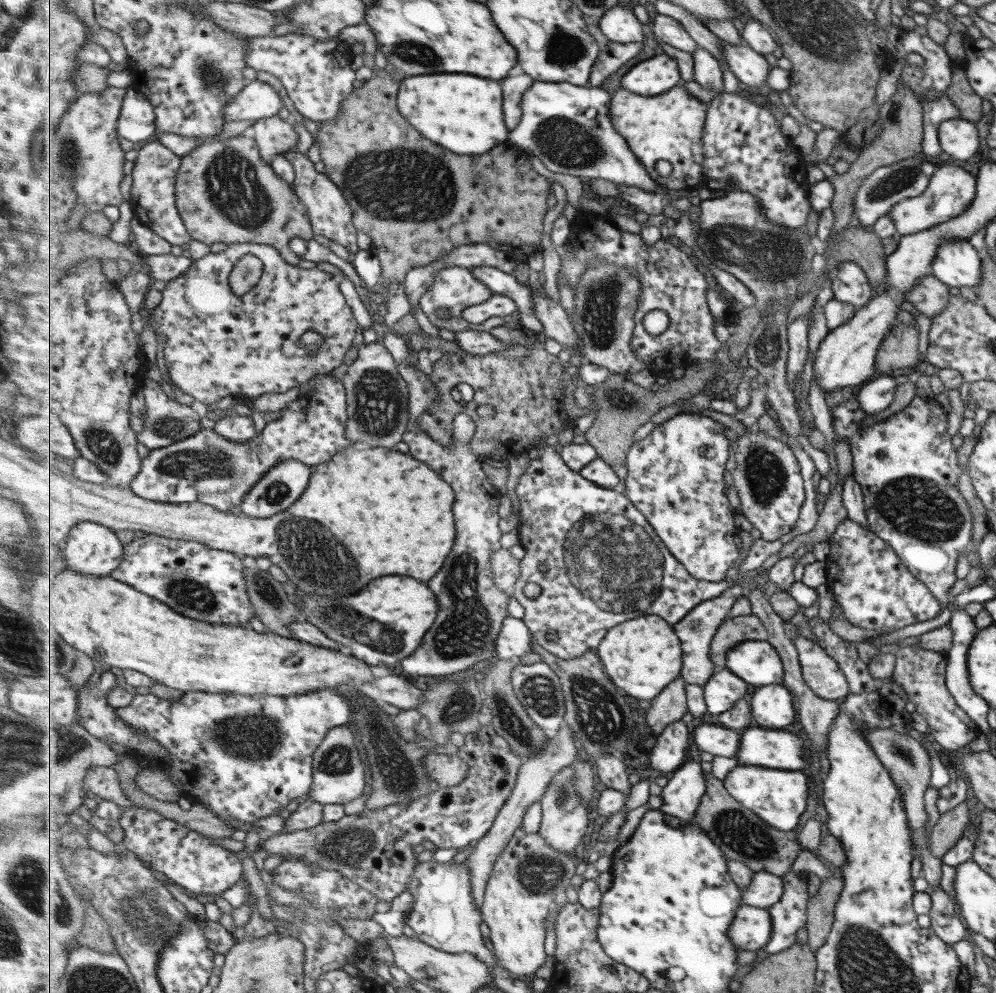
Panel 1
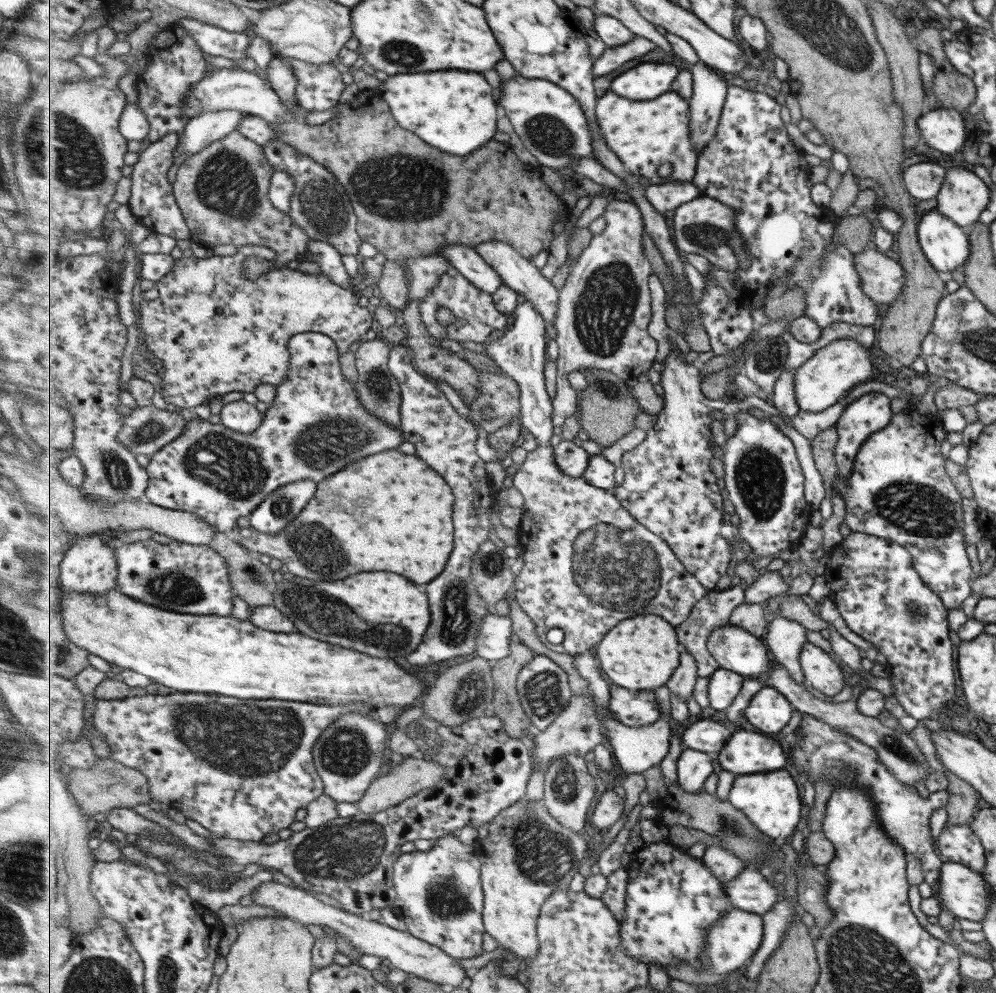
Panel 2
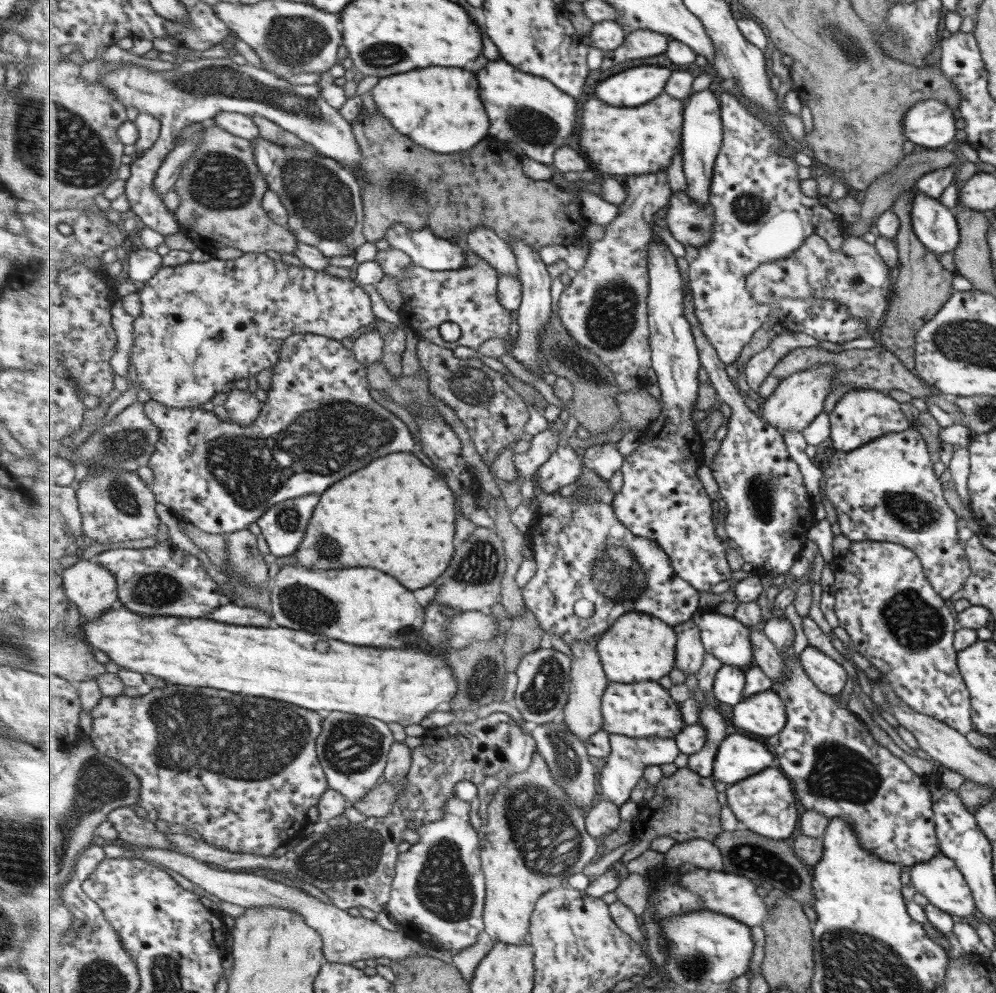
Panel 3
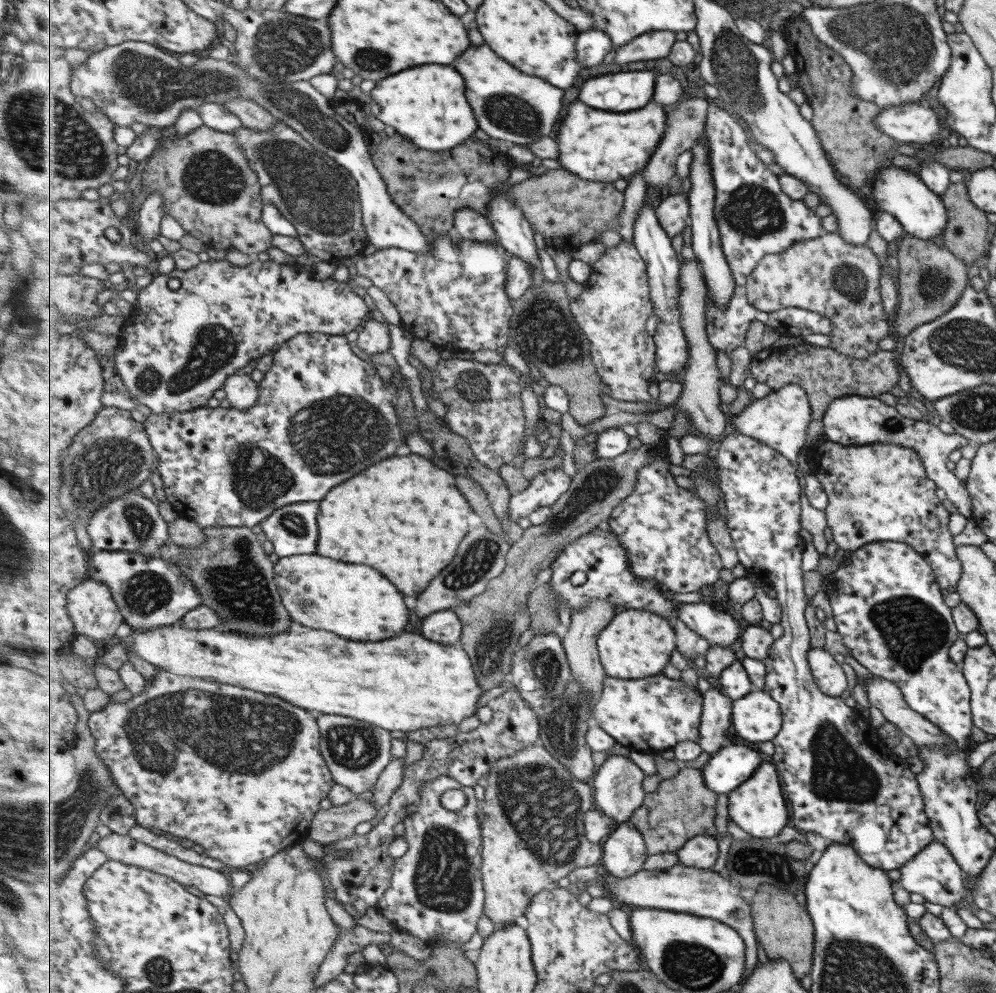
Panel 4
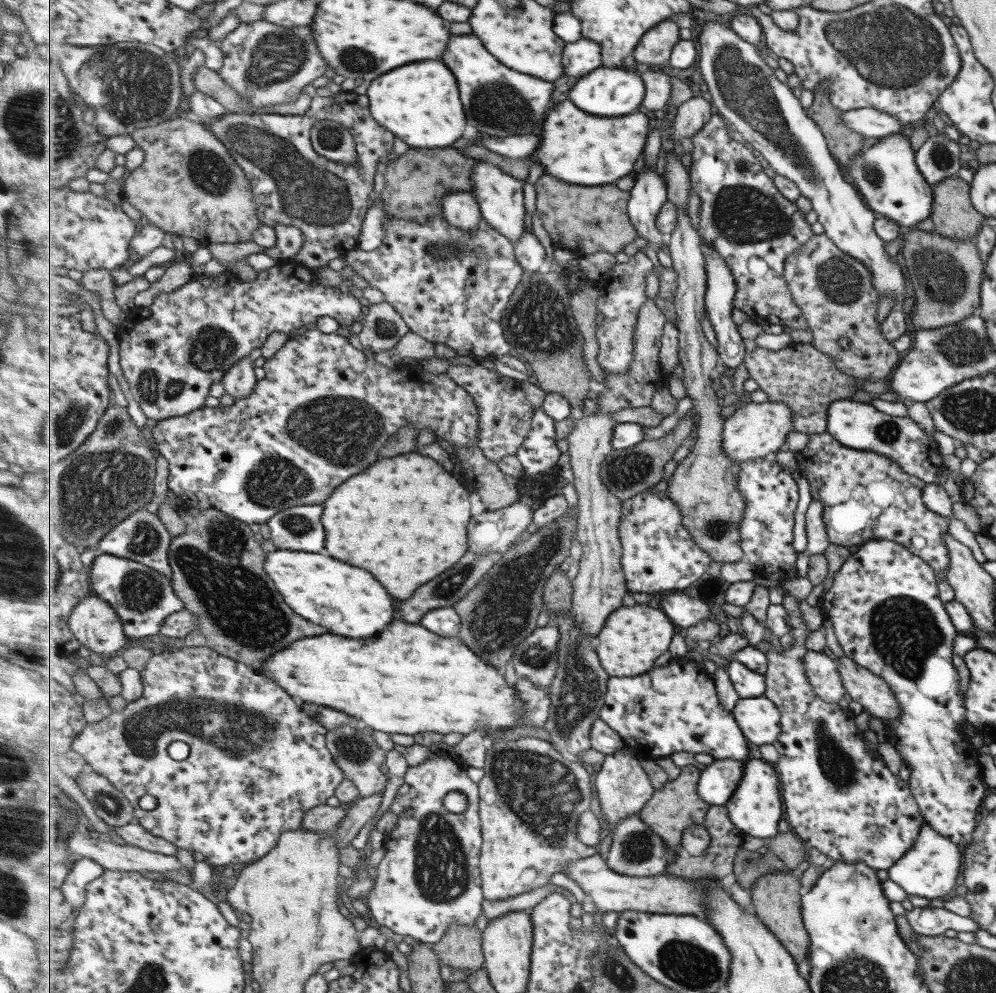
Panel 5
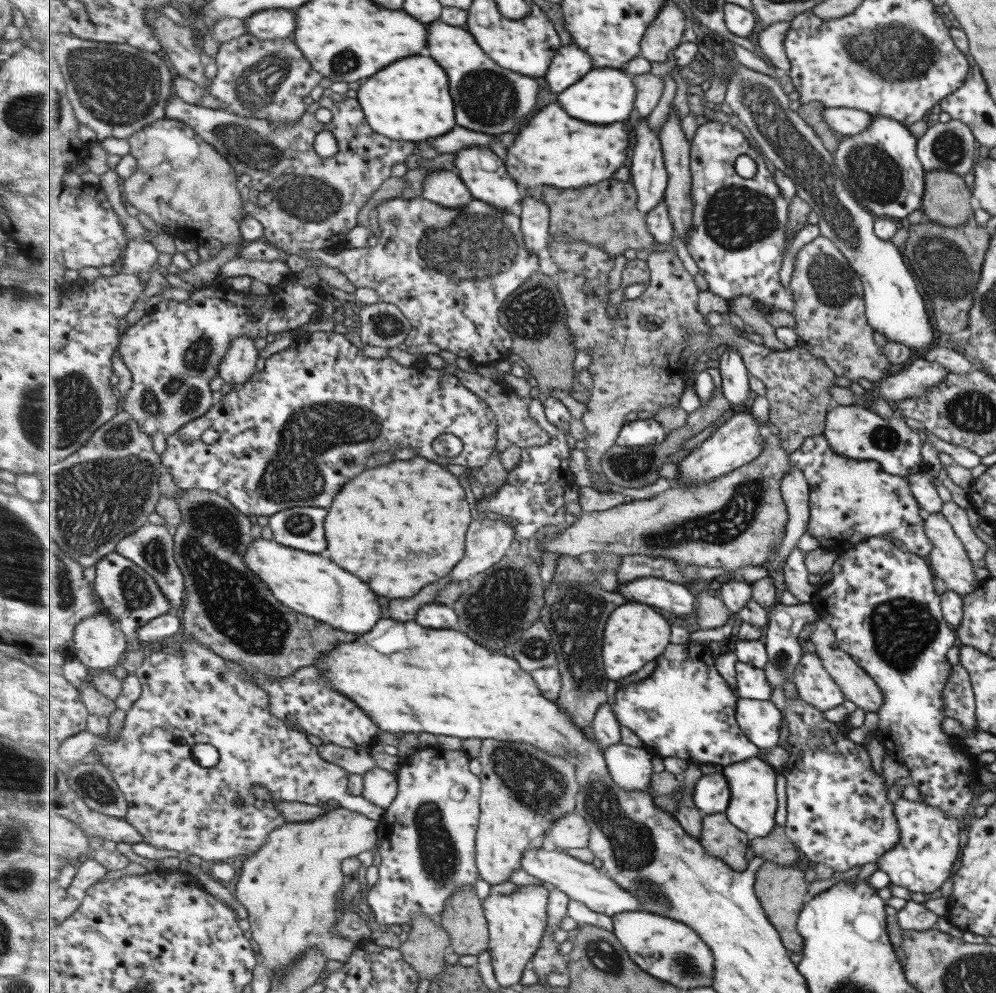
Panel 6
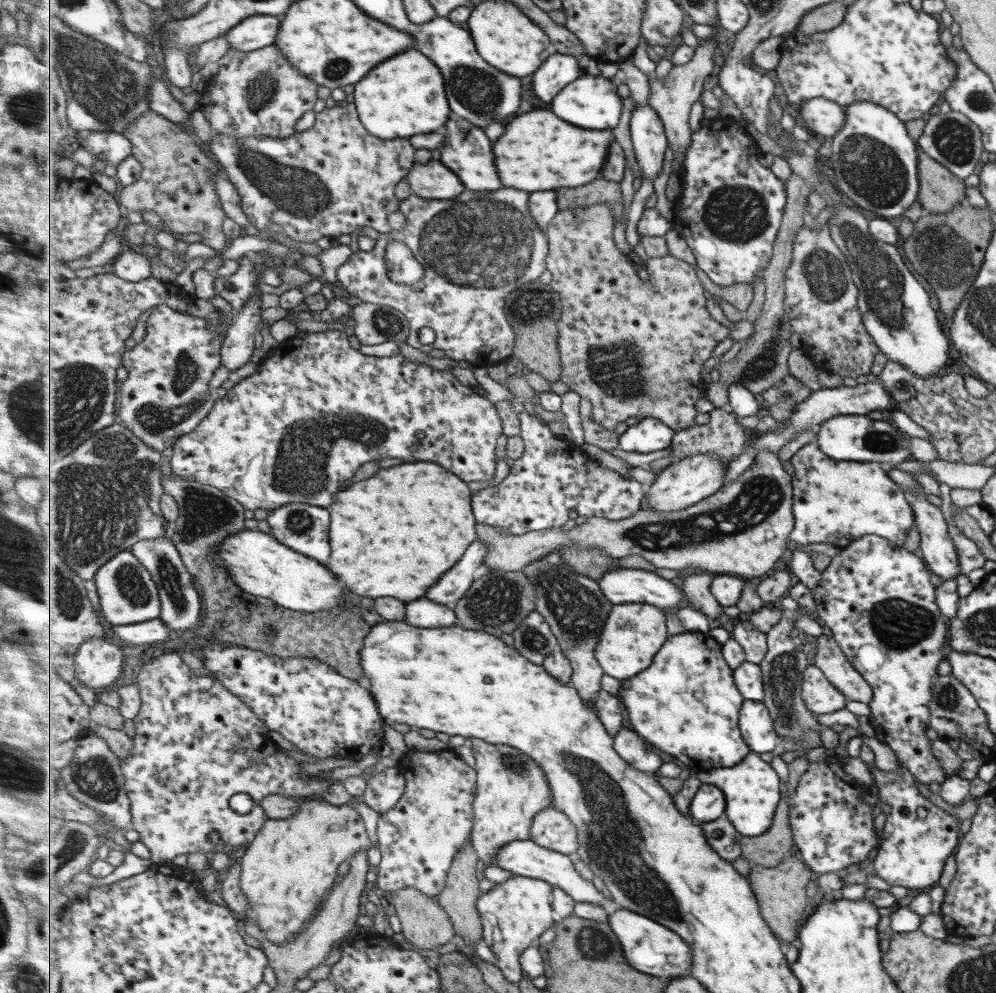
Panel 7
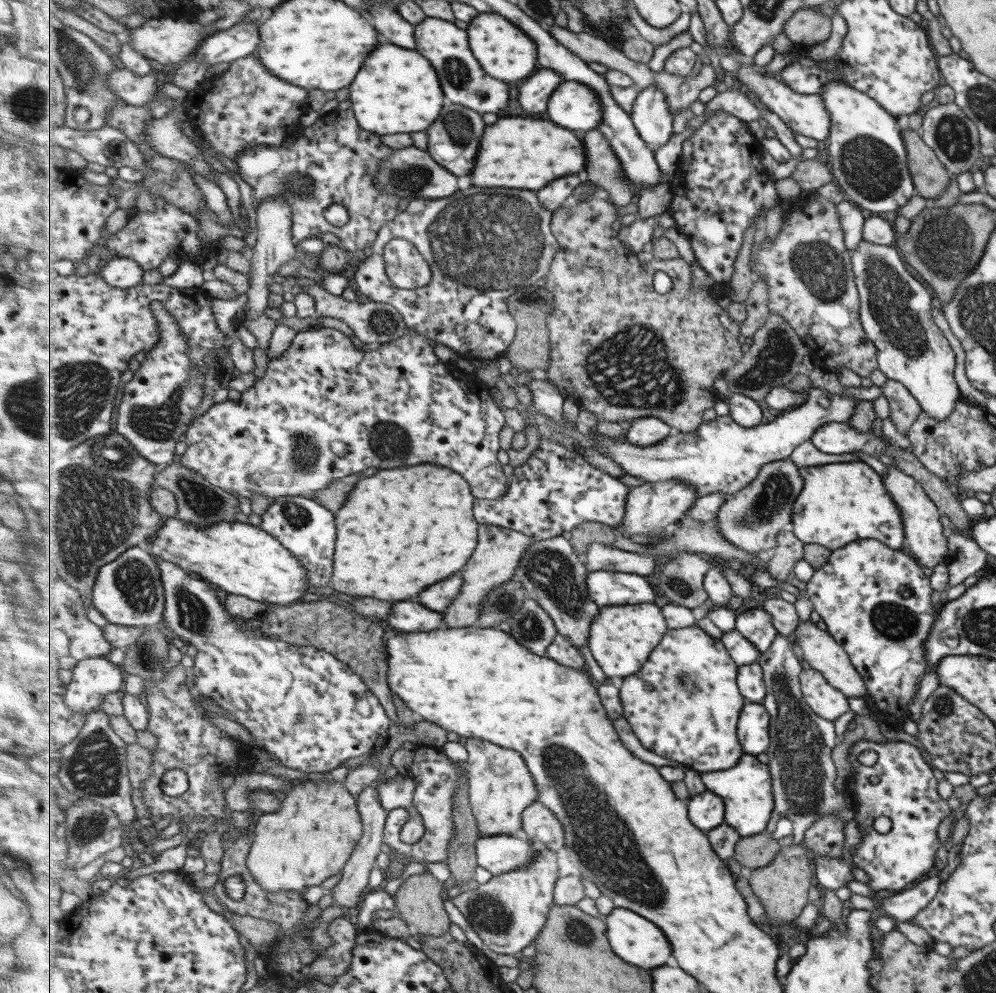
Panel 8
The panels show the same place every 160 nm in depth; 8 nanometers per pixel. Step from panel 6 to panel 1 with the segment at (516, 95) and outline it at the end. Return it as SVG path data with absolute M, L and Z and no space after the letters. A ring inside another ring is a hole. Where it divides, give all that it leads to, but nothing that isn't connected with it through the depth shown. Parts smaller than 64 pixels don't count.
M535 81L521 101L523 116L519 126L510 132L508 142L528 148L551 172L584 178L603 178L616 185L645 189L649 194L675 189L659 184L631 150L627 139L611 122L611 94L603 88L575 86L570 82Z

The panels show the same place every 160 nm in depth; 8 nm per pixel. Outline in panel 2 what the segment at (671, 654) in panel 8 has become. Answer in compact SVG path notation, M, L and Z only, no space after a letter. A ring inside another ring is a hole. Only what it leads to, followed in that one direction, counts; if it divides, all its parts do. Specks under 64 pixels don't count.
M613 684L609 686L610 708L617 721L629 727L645 727L658 722L662 718L657 702L657 694L649 690L627 690Z

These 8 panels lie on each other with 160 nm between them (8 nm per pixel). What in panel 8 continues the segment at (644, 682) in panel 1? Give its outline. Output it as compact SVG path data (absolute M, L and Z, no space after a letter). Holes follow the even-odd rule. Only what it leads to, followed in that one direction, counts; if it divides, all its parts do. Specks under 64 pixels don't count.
M662 602L607 606L601 610L591 626L591 652L606 677L621 681L639 673L670 629L661 610Z

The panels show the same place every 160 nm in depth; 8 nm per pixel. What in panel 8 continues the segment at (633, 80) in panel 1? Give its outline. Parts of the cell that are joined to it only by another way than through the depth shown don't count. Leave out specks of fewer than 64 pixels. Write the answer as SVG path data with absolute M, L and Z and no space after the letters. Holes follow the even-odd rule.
M576 80L563 82L550 102L549 118L569 130L587 132L597 129L604 117L604 106L598 94Z

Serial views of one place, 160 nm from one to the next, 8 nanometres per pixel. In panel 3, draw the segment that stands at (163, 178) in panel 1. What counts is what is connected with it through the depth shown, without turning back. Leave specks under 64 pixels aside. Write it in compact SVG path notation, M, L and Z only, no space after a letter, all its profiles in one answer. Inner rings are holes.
M201 58L194 61L185 61L171 70L151 71L146 67L139 66L135 62L122 63L116 71L109 71L102 76L104 85L116 94L116 97L127 107L132 106L140 113L146 112L155 118L158 118L162 124L160 139L144 154L136 155L130 164L131 175L125 182L125 194L129 199L132 211L138 215L145 227L160 233L163 237L183 232L179 219L175 212L169 212L163 195L159 195L154 189L154 180L159 168L167 155L177 146L179 134L185 130L185 126L203 122L207 118L214 118L223 111L240 112L249 116L263 115L273 122L279 123L279 126L294 132L299 138L302 138L312 148L315 148L321 155L334 158L348 168L360 168L364 159L359 141L355 136L352 121L347 122L338 108L331 106L323 96L322 88L319 85L294 85L287 78L278 77L275 73L265 68L259 68L255 65L235 64L230 58Z

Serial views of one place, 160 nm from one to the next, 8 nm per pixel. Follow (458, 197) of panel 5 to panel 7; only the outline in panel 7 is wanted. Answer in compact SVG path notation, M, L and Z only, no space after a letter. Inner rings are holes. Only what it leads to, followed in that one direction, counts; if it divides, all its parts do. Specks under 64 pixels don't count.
M431 158L426 163L416 161L407 173L405 181L410 185L412 194L429 200L457 198L459 194L463 194L463 191L467 189L460 176L440 159L433 160Z

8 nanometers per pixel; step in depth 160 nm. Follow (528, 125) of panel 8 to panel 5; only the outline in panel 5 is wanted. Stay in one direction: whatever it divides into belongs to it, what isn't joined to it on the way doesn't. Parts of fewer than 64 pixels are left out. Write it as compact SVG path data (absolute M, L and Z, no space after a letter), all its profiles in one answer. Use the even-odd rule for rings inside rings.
M563 96L561 104L557 104L555 110L551 110L551 114L547 116L547 126L543 128L543 134L541 134L541 148L527 159L529 162L532 160L543 164L547 174L551 174L553 178L559 178L563 182L568 182L568 184L579 186L615 184L619 178L636 173L644 157L651 130L653 130L651 120L642 112L637 111L619 117L599 118L599 116L579 110L571 99L565 100L565 96Z

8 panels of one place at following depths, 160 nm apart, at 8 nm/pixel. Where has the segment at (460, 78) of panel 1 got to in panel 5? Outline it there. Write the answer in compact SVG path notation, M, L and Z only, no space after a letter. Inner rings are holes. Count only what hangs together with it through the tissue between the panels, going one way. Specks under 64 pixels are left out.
M415 62L383 74L367 88L370 111L375 120L405 140L410 147L438 149L450 147L463 138L467 128L465 106L459 98L455 74L443 62Z

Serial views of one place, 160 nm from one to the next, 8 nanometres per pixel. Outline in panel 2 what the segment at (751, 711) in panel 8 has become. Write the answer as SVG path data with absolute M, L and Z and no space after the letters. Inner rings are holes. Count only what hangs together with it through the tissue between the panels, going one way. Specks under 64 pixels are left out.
M766 686L752 698L745 710L745 718L753 727L772 736L778 735L791 722L794 711L787 696L774 687Z

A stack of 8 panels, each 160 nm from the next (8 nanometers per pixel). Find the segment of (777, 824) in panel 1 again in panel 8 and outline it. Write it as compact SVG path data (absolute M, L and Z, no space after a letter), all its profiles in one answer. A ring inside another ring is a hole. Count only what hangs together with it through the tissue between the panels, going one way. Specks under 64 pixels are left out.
M744 754L738 765L721 772L702 773L705 786L727 802L726 824L735 828L742 837L759 834L767 828L775 810L774 783L768 763L759 762L755 755Z

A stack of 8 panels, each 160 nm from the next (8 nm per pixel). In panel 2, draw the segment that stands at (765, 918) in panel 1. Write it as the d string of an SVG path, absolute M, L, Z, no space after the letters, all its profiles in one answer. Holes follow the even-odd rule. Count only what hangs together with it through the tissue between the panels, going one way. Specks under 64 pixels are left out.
M739 908L729 909L722 919L706 932L704 954L707 954L713 974L731 974L744 970L755 957L764 939L764 917Z

